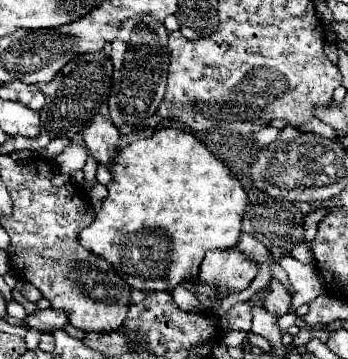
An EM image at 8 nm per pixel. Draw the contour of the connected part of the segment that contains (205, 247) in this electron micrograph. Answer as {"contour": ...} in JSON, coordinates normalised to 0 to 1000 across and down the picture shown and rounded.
{"contour":[[[466,357],[431,384],[385,390],[333,429],[310,552],[270,618],[241,635],[224,663],[241,691],[305,719],[379,802],[408,813],[489,808],[534,786],[540,769],[569,763],[598,696],[655,696],[684,680],[695,652],[690,624],[713,568],[718,546],[707,524],[580,390],[511,357]]]}

